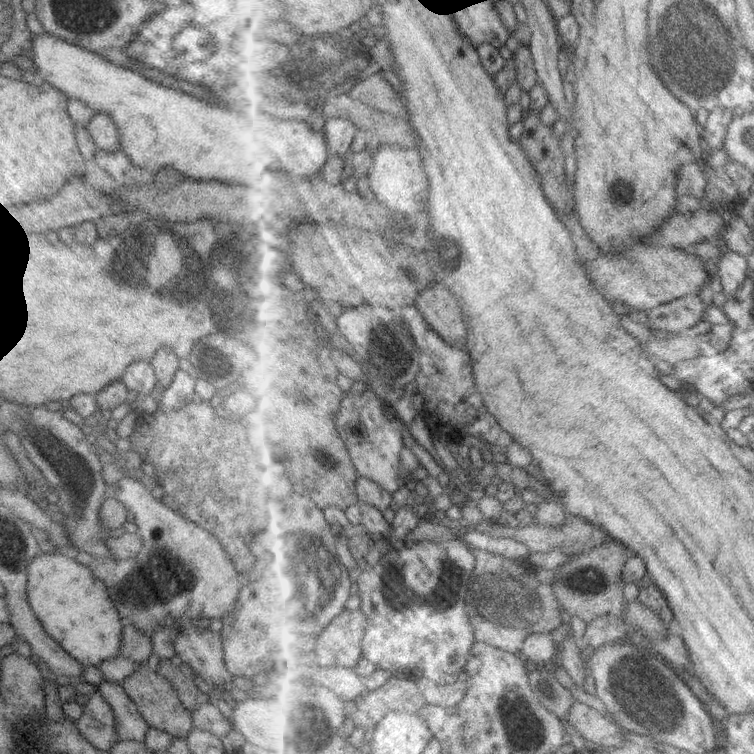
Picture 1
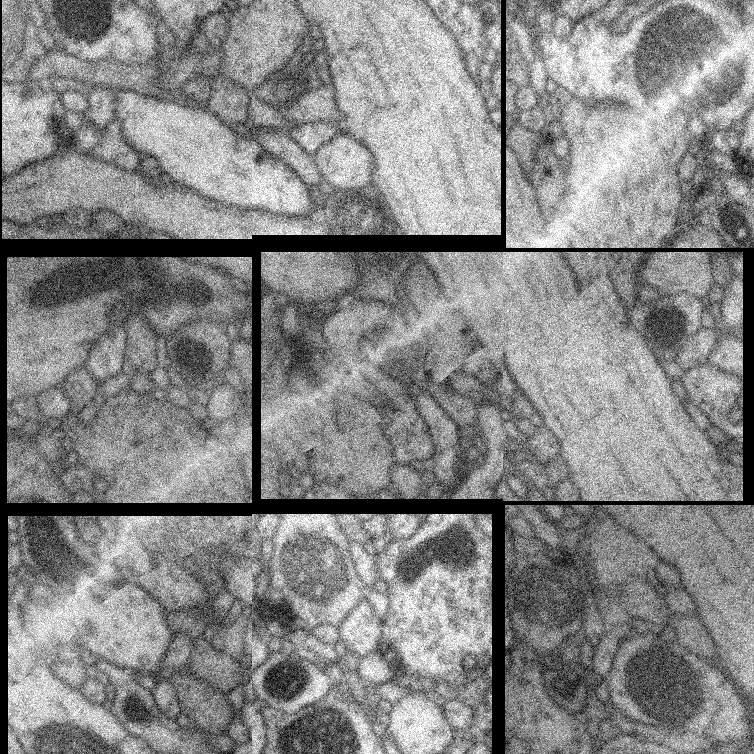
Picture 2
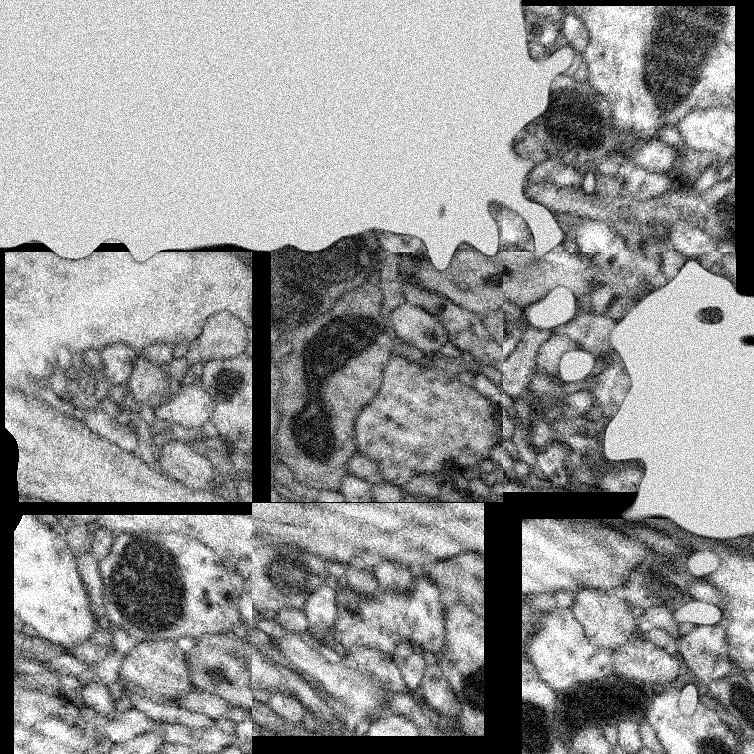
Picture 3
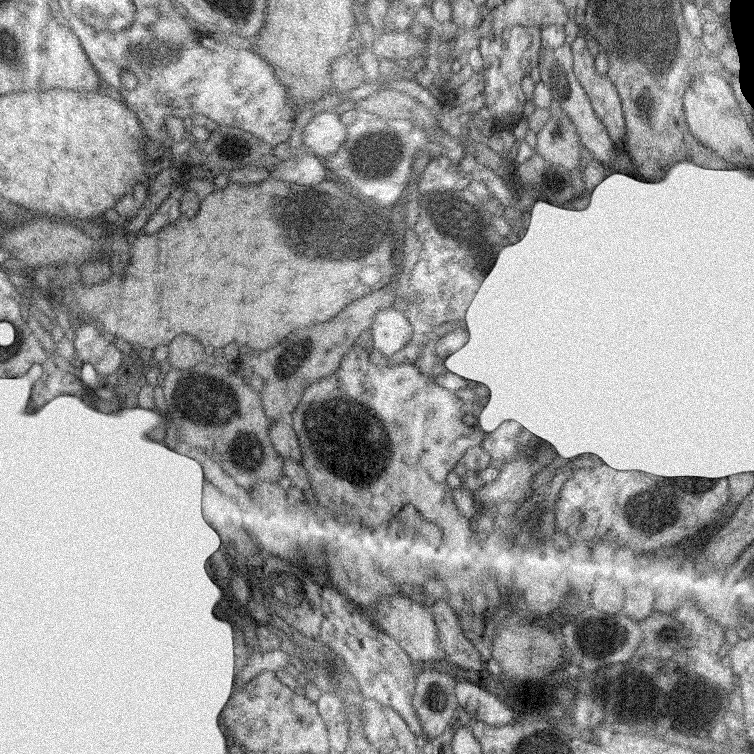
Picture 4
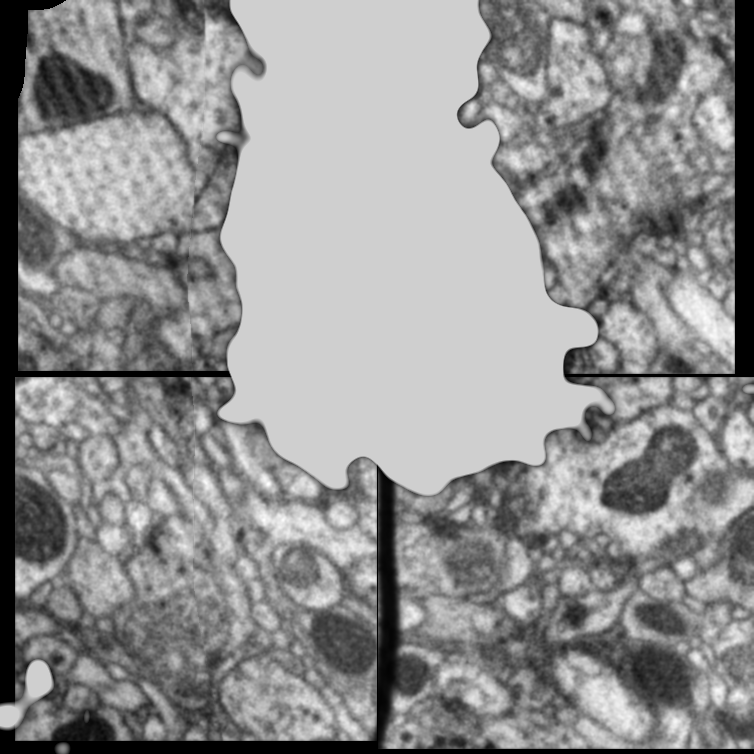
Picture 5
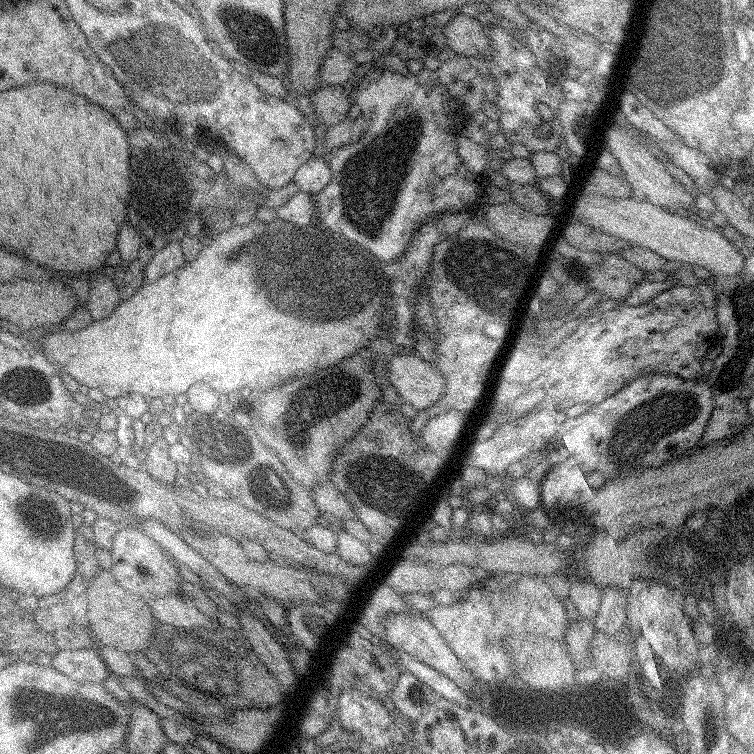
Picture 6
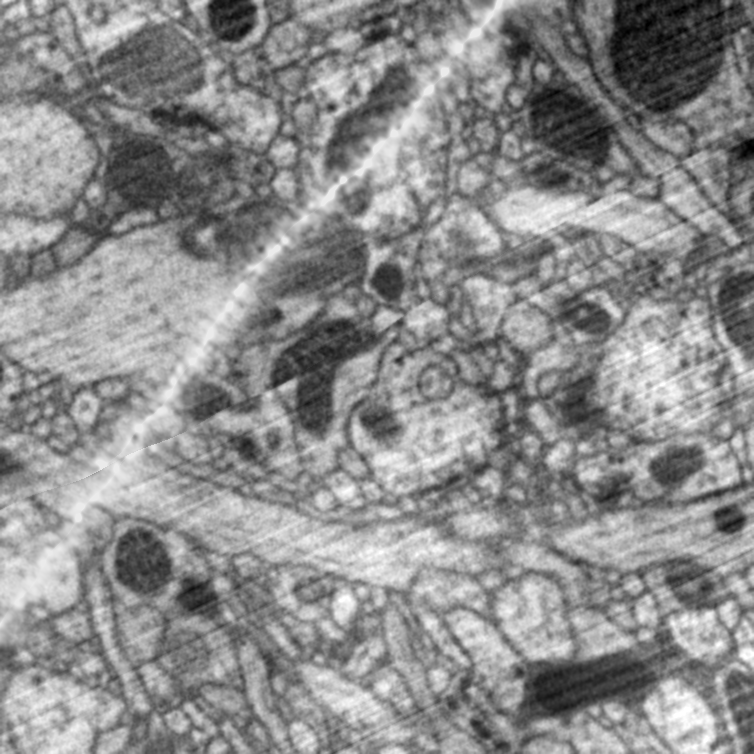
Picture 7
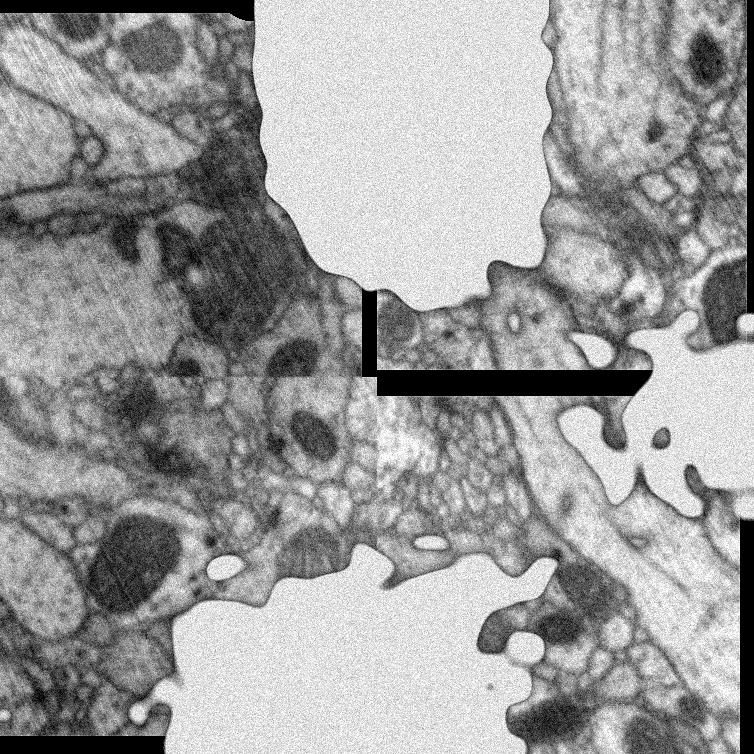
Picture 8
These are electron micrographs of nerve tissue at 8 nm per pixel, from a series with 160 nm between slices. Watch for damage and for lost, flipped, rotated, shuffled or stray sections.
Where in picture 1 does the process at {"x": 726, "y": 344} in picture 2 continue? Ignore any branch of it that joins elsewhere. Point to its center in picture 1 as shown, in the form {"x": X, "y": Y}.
{"x": 712, "y": 342}

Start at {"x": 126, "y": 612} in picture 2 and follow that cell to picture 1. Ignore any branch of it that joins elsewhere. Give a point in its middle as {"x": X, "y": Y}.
{"x": 73, "y": 606}

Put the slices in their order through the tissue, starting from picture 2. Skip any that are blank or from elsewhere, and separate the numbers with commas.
2, 1, 8, 3, 7, 6, 4, 5

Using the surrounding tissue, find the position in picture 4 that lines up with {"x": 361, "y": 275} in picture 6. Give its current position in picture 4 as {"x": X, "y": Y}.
{"x": 356, "y": 231}

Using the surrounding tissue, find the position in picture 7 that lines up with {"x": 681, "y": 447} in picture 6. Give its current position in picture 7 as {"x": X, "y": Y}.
{"x": 716, "y": 497}

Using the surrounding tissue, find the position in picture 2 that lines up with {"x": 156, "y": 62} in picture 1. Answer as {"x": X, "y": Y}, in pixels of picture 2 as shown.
{"x": 141, "y": 71}

